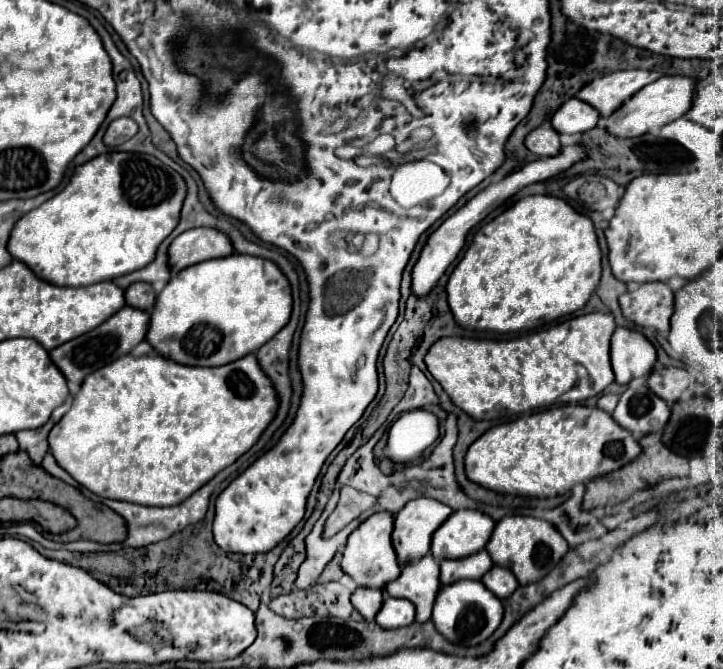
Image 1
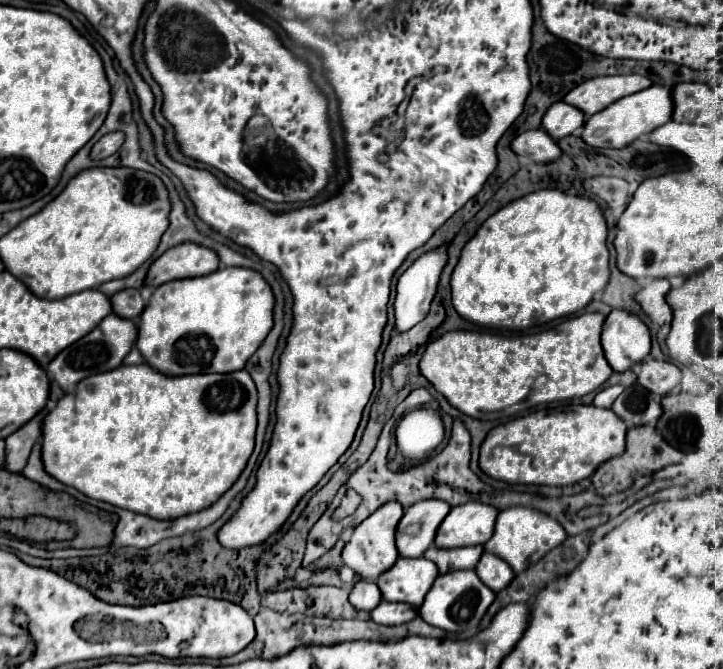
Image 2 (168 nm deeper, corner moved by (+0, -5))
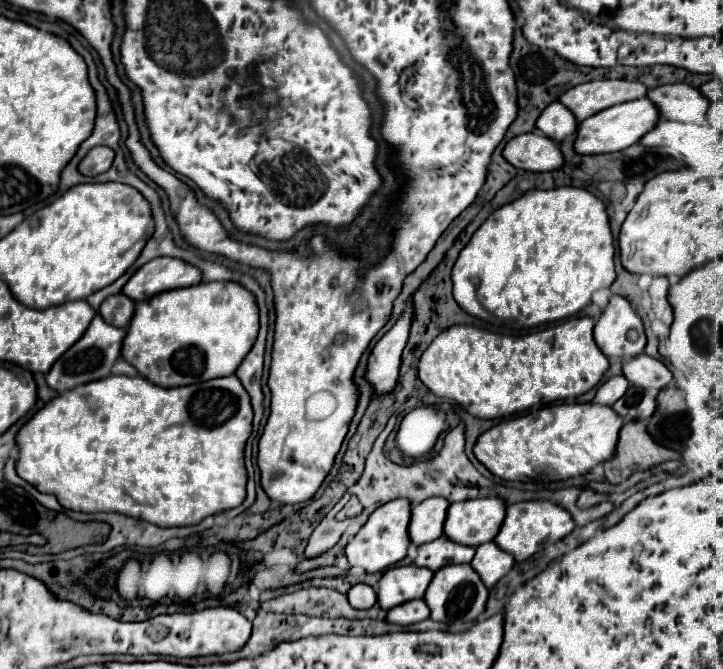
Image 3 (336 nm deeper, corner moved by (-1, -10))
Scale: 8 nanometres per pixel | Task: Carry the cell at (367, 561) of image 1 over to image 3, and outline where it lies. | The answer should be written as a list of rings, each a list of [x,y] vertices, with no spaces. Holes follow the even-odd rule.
[[[397,498],[391,500],[383,506],[379,506],[369,520],[363,524],[363,528],[355,534],[355,538],[347,544],[345,548],[345,556],[349,560],[351,566],[359,566],[365,572],[379,572],[385,570],[393,564],[397,564],[399,560],[403,560],[407,556],[407,548],[411,544],[409,540],[409,526],[411,520],[411,502],[407,498]]]

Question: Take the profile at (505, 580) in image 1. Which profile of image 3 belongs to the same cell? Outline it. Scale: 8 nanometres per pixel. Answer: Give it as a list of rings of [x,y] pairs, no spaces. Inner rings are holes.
[[[493,540],[479,544],[471,560],[471,566],[477,570],[487,588],[495,586],[495,582],[501,580],[513,568],[513,564],[515,558],[509,552],[503,552]]]

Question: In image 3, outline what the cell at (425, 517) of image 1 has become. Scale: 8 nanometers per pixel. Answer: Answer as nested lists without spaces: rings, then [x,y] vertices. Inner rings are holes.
[[[427,498],[411,510],[409,536],[415,546],[437,540],[443,534],[443,522],[449,502],[445,498]]]

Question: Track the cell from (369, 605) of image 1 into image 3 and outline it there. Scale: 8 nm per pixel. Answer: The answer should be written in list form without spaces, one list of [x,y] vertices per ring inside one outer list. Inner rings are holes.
[[[355,584],[349,590],[347,598],[349,598],[349,604],[353,608],[359,608],[359,610],[367,610],[377,602],[375,600],[375,590],[371,586],[367,586],[367,584]]]

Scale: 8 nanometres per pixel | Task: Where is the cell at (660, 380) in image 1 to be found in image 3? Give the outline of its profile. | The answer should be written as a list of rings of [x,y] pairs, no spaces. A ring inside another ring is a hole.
[[[639,354],[631,358],[627,364],[623,364],[623,374],[631,384],[641,388],[663,390],[673,382],[669,368],[661,360],[651,358],[647,354]]]

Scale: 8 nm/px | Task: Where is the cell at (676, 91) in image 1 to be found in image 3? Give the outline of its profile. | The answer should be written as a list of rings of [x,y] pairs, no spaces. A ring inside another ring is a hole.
[[[647,96],[643,100],[633,100],[627,104],[611,106],[579,122],[573,148],[577,154],[607,154],[607,152],[625,150],[631,144],[639,142],[641,136],[647,134],[655,126],[655,120],[657,120],[657,112],[655,112],[655,106],[651,106],[651,100],[647,100]]]

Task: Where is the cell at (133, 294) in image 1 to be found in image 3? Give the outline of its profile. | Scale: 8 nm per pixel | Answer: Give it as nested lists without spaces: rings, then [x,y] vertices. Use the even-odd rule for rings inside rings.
[[[123,294],[109,296],[99,306],[99,314],[103,320],[107,320],[107,324],[125,330],[129,326],[131,316],[133,316],[133,300]]]

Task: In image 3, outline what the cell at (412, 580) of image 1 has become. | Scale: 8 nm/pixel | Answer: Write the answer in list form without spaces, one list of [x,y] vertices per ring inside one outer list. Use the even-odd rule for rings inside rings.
[[[395,566],[389,568],[379,580],[377,602],[383,610],[391,610],[403,602],[423,598],[433,572],[419,566]]]

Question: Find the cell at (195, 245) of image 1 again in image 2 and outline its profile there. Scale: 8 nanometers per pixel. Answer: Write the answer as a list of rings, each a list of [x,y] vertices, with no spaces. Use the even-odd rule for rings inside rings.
[[[188,241],[168,249],[162,257],[158,257],[152,263],[146,275],[146,287],[156,289],[162,283],[168,283],[174,279],[206,275],[216,271],[218,263],[220,263],[220,257],[214,249]]]

